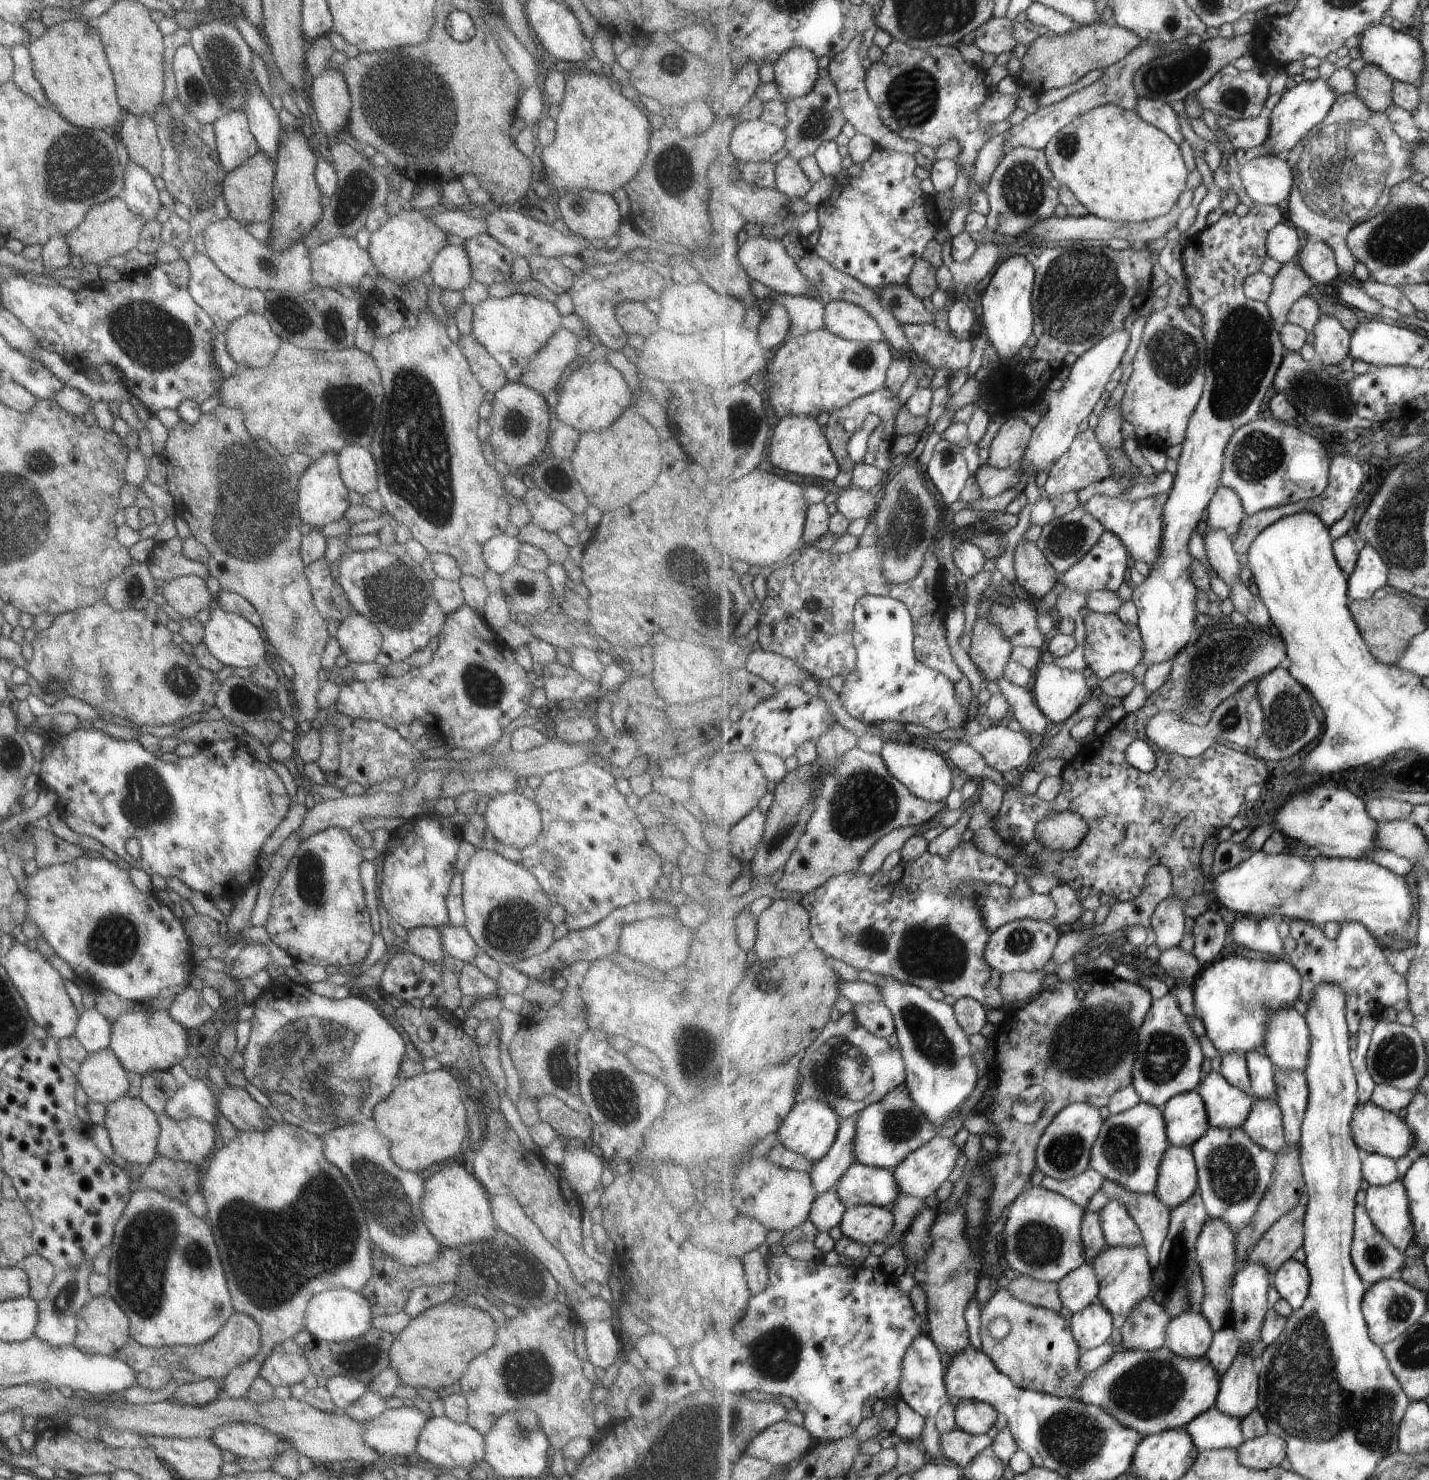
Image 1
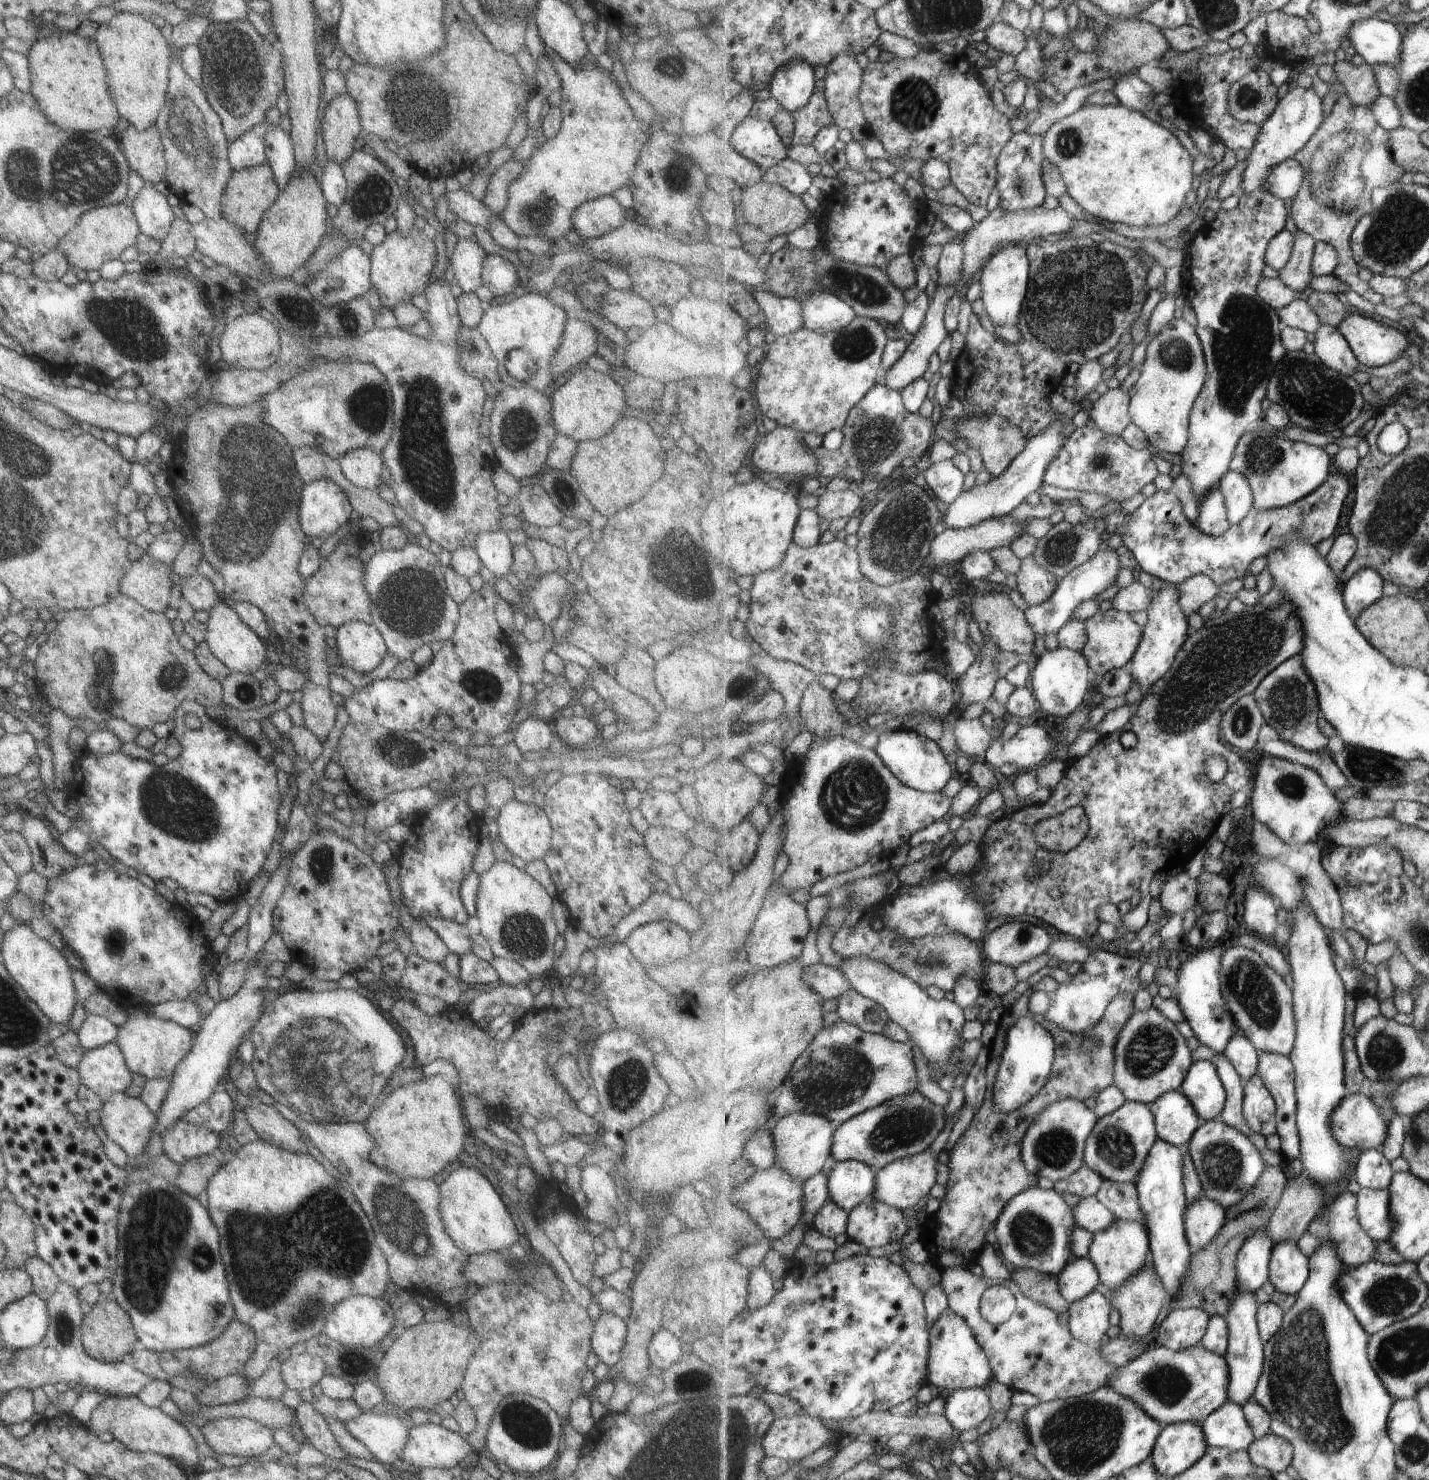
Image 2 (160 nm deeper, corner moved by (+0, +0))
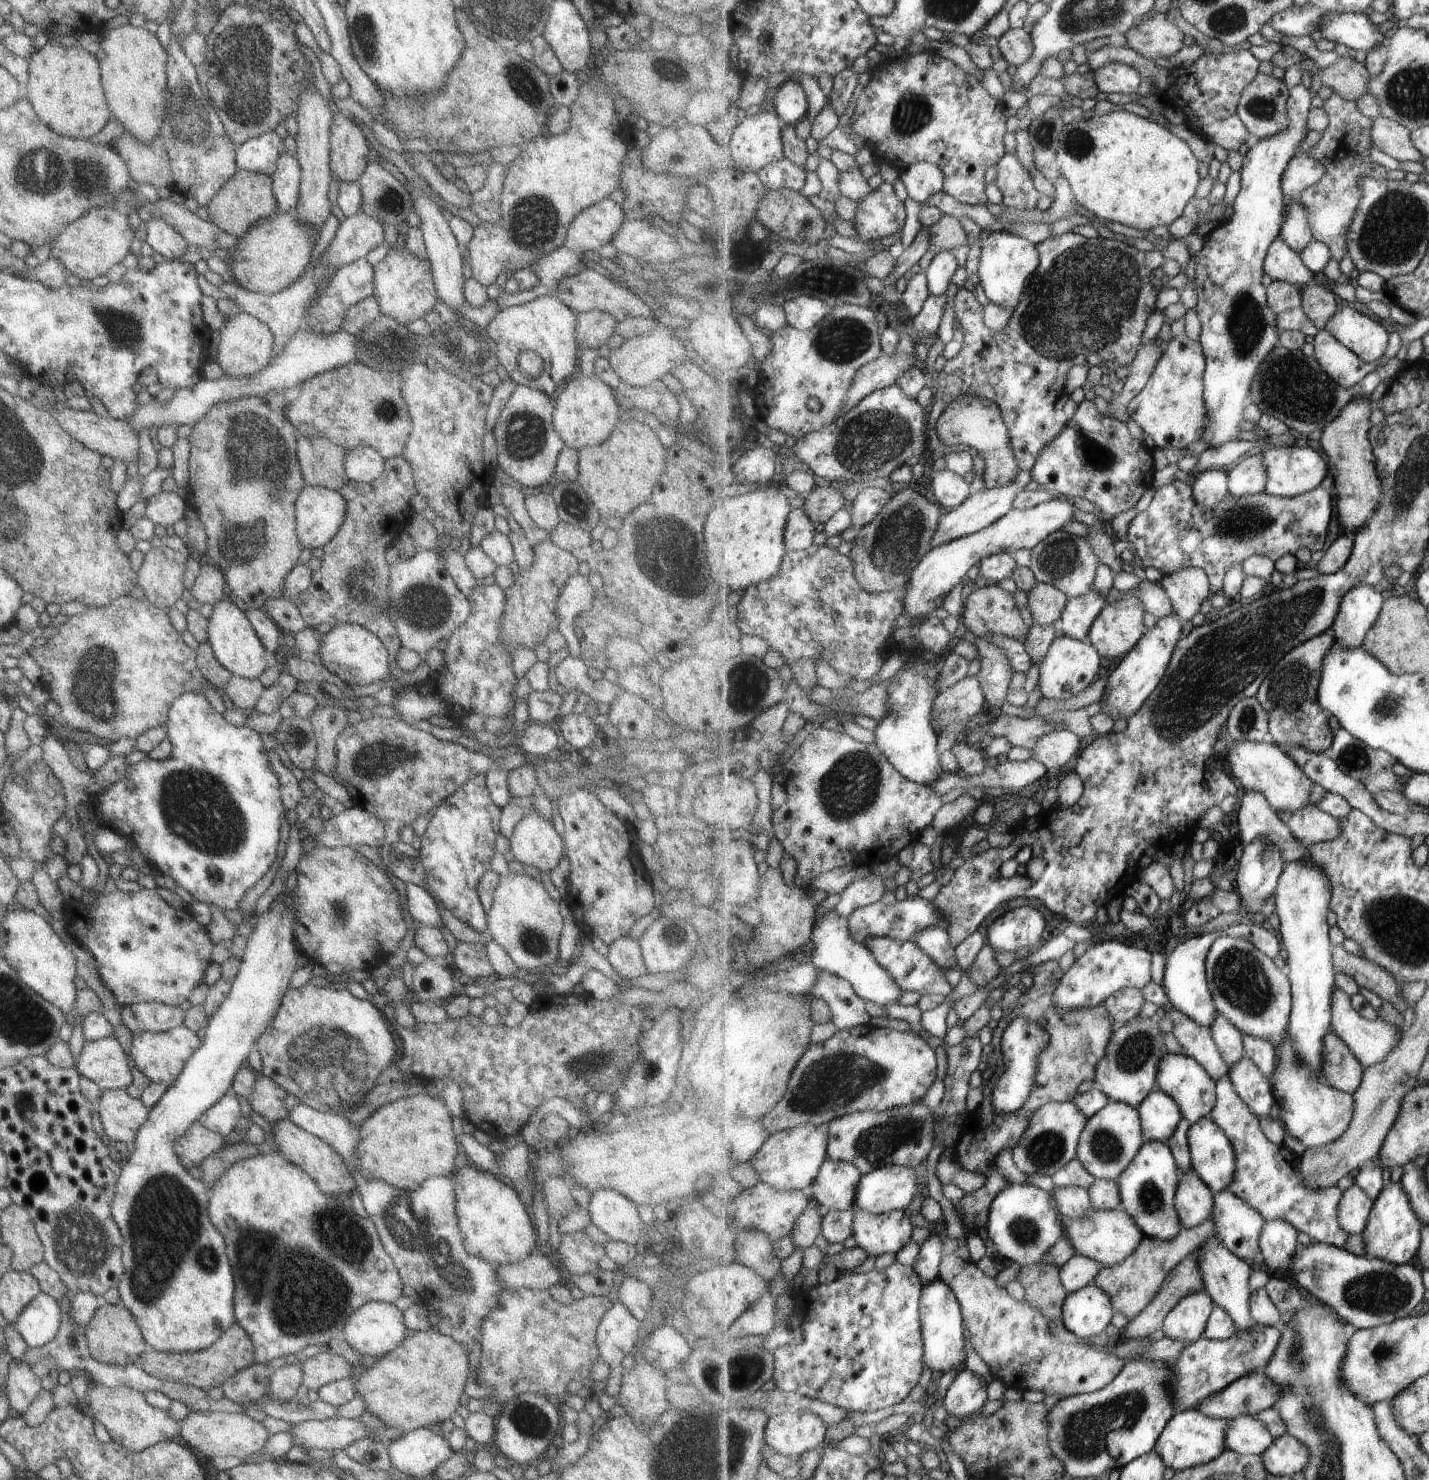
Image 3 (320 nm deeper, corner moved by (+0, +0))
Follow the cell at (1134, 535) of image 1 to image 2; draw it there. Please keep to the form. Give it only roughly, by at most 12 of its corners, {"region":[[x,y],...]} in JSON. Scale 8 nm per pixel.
{"region":[[1355,481],[1251,512],[1213,536],[1157,490],[1104,518],[1142,570],[1219,586],[1293,539],[1331,538]]}

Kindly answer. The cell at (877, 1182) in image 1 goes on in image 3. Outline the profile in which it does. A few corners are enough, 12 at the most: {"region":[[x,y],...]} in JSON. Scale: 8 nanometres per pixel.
{"region":[[828,1158],[808,1192],[829,1210],[855,1209],[863,1175]]}

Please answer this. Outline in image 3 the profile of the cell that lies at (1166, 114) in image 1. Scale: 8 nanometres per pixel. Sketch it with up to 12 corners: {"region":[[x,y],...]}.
{"region":[[1109,63],[1093,72],[1104,94],[1133,94],[1143,82],[1125,63]]}

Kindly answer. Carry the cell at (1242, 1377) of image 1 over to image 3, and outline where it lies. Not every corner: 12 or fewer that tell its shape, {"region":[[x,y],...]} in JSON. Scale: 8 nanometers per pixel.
{"region":[[1217,1235],[1197,1250],[1206,1291],[1239,1331],[1254,1322],[1252,1266]]}

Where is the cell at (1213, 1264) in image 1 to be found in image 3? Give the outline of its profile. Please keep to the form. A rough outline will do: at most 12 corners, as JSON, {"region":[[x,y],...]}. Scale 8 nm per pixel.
{"region":[[1180,1168],[1176,1209],[1185,1227],[1212,1218],[1213,1189]]}

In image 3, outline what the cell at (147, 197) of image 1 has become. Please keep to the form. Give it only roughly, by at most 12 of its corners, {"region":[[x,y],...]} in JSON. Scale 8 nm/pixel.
{"region":[[161,219],[145,221],[156,258],[178,261],[189,246]]}

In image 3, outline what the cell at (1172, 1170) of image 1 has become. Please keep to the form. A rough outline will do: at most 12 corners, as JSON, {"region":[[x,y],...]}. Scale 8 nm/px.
{"region":[[1146,1141],[1118,1178],[1145,1235],[1180,1234],[1180,1166],[1172,1148]]}

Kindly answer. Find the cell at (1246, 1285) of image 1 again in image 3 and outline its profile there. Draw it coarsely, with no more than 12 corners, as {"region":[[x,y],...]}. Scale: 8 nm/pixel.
{"region":[[1231,1189],[1214,1192],[1217,1236],[1252,1268],[1264,1267],[1267,1221]]}

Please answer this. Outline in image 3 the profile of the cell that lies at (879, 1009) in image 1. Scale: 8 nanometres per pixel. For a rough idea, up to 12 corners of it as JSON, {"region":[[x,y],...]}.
{"region":[[819,969],[811,996],[837,1030],[869,1023],[867,1002],[845,978]]}

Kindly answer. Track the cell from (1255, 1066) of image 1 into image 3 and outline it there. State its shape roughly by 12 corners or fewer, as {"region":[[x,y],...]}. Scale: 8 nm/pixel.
{"region":[[1224,1014],[1210,1026],[1231,1068],[1246,1056],[1244,1032]]}

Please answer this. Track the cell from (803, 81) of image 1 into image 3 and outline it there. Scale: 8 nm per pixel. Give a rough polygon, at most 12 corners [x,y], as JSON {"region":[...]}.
{"region":[[783,83],[774,110],[797,126],[812,112],[804,86]]}

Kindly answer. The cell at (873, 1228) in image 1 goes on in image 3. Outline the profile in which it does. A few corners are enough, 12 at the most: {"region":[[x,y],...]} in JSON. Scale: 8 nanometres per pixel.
{"region":[[907,1211],[855,1212],[865,1254],[897,1254],[912,1242]]}

